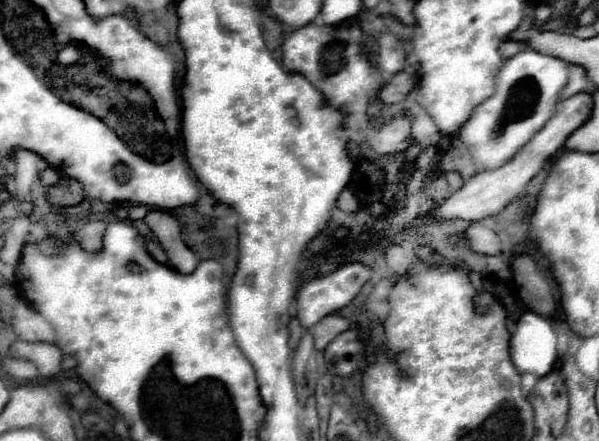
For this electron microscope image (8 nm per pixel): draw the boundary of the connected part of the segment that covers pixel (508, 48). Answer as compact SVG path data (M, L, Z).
M505 40L505 42L499 46L499 54L501 54L503 58L515 56L519 50L521 50L521 42L515 42L515 40Z

